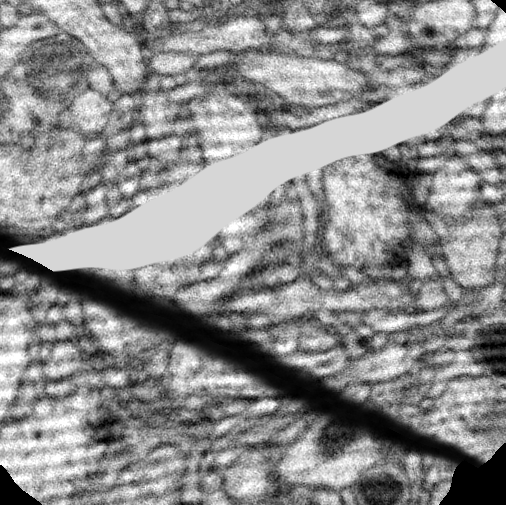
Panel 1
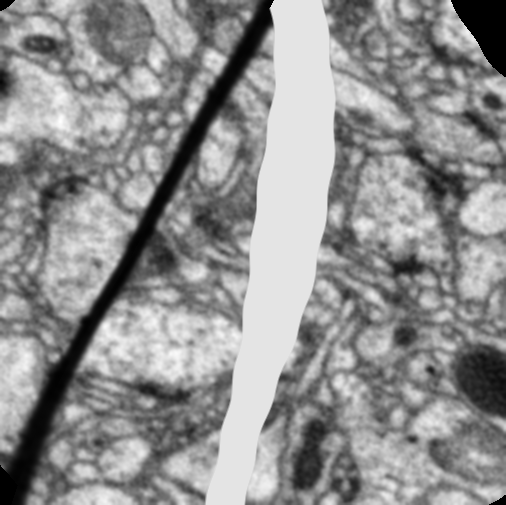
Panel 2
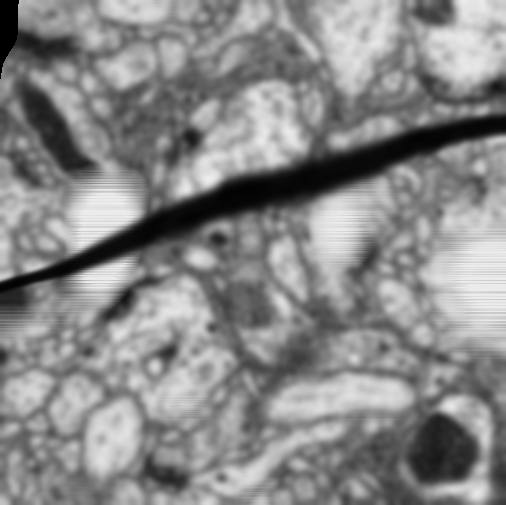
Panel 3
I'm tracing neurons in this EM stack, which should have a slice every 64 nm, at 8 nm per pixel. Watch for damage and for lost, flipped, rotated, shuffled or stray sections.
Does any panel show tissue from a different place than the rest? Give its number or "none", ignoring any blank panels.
none

